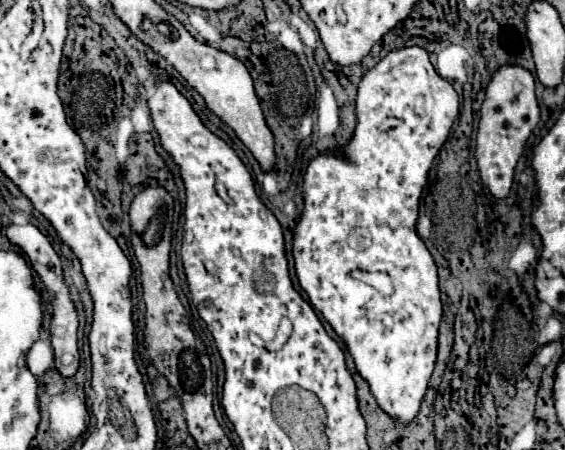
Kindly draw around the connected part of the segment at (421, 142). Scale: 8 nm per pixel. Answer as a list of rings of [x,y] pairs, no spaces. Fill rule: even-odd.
[[[418,46],[403,47],[390,51],[386,58],[382,58],[362,76],[358,84],[356,116],[358,126],[350,144],[344,148],[346,158],[340,158],[340,150],[336,150],[330,154],[320,154],[308,164],[304,176],[304,212],[294,228],[294,268],[298,282],[306,290],[314,308],[322,312],[336,334],[348,344],[356,368],[362,378],[368,380],[380,408],[400,422],[410,422],[420,408],[434,370],[438,324],[442,318],[436,264],[416,234],[418,202],[428,178],[428,170],[438,150],[446,142],[454,118],[458,116],[458,94],[450,82],[438,76],[426,50]],[[418,96],[426,96],[424,114],[418,112]],[[390,118],[396,118],[398,122],[390,124]],[[356,270],[388,274],[394,286],[392,296],[382,294],[374,286],[354,278],[352,272]]]

